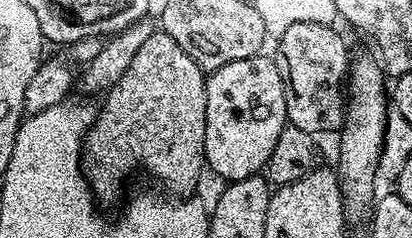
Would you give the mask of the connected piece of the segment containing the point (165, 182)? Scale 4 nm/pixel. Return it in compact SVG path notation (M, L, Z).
M154 30L151 38L147 38L147 42L143 42L143 46L139 49L139 54L135 54L135 58L131 58L131 66L127 66L127 71L123 74L123 78L119 78L119 82L115 82L115 86L111 86L109 91L104 93L103 100L105 105L100 105L97 119L93 121L89 131L85 134L83 147L81 149L81 167L85 173L85 181L89 184L89 189L93 191L94 201L98 205L113 204L121 196L121 187L125 184L125 179L132 174L136 168L142 168L149 176L154 176L159 183L162 184L166 193L172 194L177 198L185 198L197 188L197 183L201 180L201 168L206 167L205 163L205 135L207 134L207 90L205 89L206 73L191 58L191 54L183 51L183 46L179 46L179 42L175 42L175 38L171 38L166 32Z

